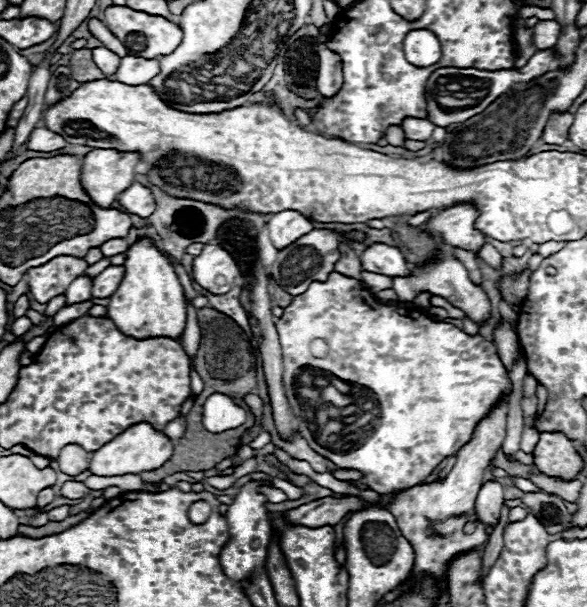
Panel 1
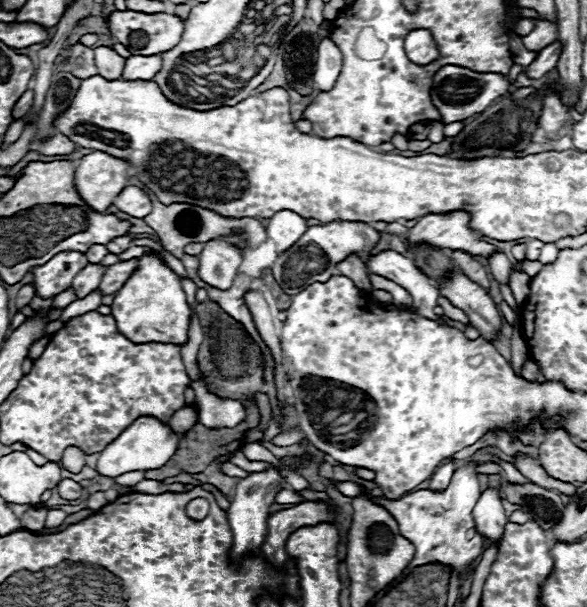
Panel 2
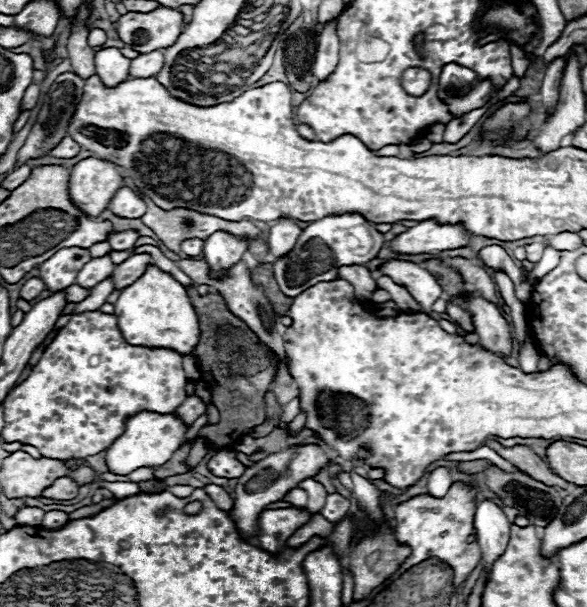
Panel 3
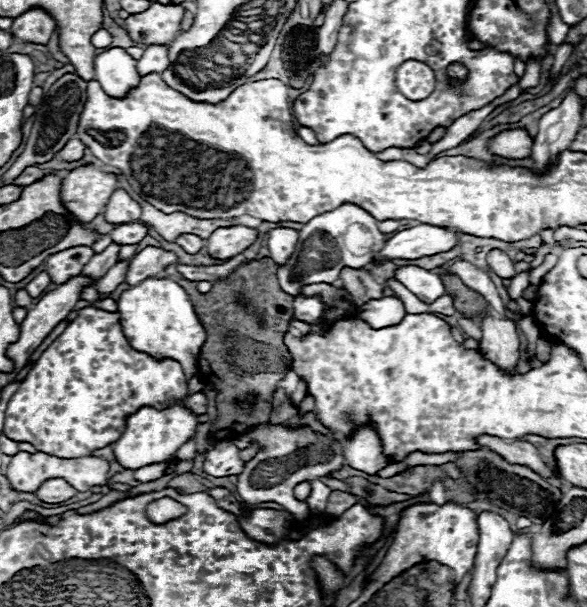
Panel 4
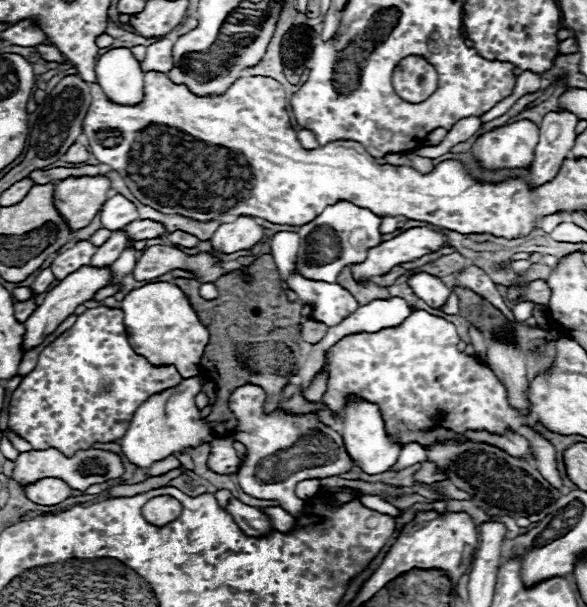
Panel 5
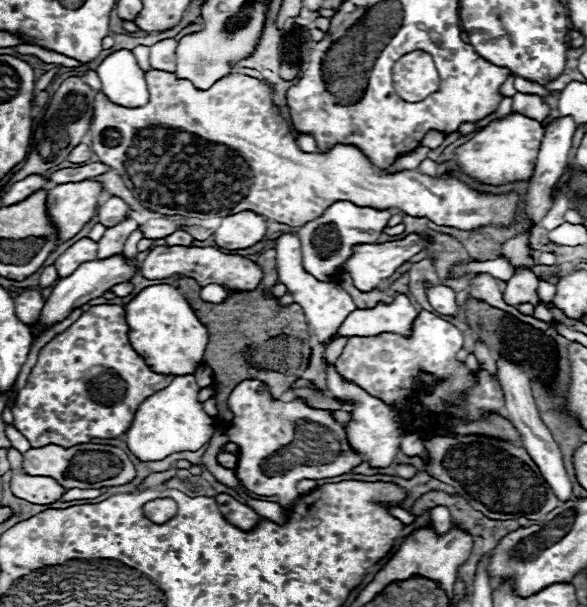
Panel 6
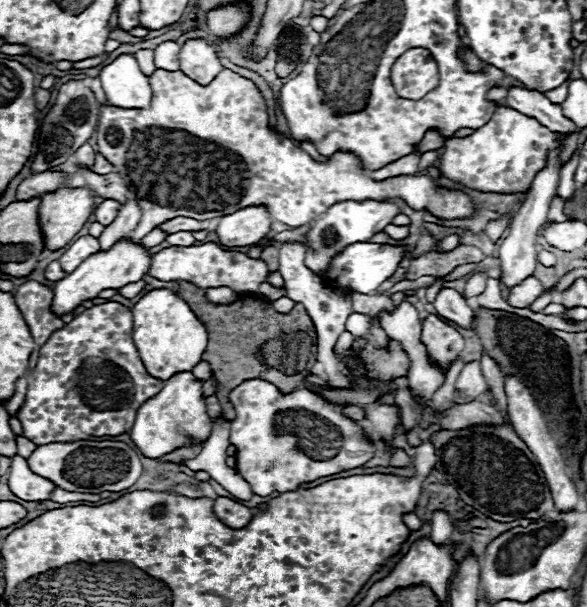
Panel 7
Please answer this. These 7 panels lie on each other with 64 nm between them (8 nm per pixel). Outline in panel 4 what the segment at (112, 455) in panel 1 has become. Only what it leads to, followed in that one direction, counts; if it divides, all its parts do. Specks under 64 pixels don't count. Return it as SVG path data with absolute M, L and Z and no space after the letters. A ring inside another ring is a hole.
M180 400L172 406L166 406L164 410L158 410L152 406L142 406L138 412L134 412L126 420L126 432L114 442L114 454L116 454L118 462L130 470L138 470L148 464L164 462L182 444L186 444L190 438L196 436L196 426L198 426L198 416L184 406L184 400Z

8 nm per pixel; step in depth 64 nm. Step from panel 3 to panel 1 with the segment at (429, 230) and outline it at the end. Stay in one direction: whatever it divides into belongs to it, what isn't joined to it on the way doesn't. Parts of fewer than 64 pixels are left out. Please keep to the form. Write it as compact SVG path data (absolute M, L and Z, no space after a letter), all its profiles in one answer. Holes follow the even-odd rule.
M460 204L428 218L428 230L452 248L478 252L484 246L484 234L474 228L476 218L478 210L472 204Z

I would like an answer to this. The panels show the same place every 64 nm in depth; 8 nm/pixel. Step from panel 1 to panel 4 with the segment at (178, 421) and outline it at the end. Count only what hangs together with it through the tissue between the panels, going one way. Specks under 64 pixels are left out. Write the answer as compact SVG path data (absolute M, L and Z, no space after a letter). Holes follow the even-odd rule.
M198 392L186 400L186 406L194 408L194 412L198 412L198 414L204 414L206 412L206 396L202 392Z

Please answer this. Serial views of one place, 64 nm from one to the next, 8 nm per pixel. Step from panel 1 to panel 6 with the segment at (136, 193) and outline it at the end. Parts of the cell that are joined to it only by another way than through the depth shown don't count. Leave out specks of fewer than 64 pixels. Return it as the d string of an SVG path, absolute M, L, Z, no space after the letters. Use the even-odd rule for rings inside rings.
M112 196L98 206L98 220L106 228L110 228L110 226L118 224L118 220L122 220L122 216L126 216L126 212L130 212L130 206L124 200Z

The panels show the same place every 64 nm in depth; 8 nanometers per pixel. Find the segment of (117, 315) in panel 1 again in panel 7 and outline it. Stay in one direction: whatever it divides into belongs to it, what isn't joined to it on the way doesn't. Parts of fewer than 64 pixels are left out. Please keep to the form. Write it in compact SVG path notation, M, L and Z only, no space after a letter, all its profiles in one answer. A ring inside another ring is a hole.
M150 290L136 302L132 312L132 340L150 376L168 380L178 372L190 372L202 360L202 352L208 344L206 328L180 296L170 290Z

